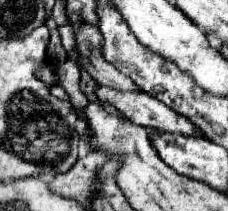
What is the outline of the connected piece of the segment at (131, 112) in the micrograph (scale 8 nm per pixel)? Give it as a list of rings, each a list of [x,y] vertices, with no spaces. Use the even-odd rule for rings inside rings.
[[[97,85],[95,95],[99,101],[111,105],[121,115],[125,115],[133,125],[167,131],[167,133],[203,137],[203,133],[195,129],[191,121],[187,121],[185,117],[181,117],[179,113],[175,113],[155,97],[149,97],[141,91],[119,91],[119,89]]]

